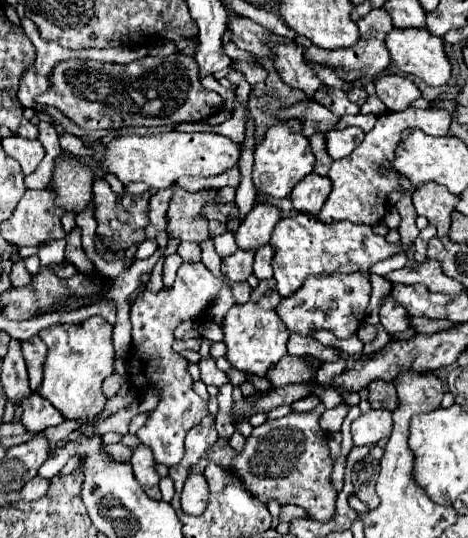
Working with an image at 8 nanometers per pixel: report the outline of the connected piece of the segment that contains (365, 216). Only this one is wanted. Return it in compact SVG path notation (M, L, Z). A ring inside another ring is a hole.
M429 106L425 110L407 108L403 112L381 114L377 118L375 128L371 132L367 132L361 146L357 146L357 150L353 150L351 156L345 156L345 158L333 162L333 166L327 174L333 182L333 190L331 190L323 210L317 214L317 218L325 224L343 222L343 220L349 220L353 224L367 224L367 226L379 224L389 210L387 196L391 192L401 190L401 184L399 184L401 174L395 172L393 160L395 160L395 150L401 142L403 130L419 128L431 136L447 136L449 126L451 126L451 112L443 110L443 108L435 108L435 106Z

